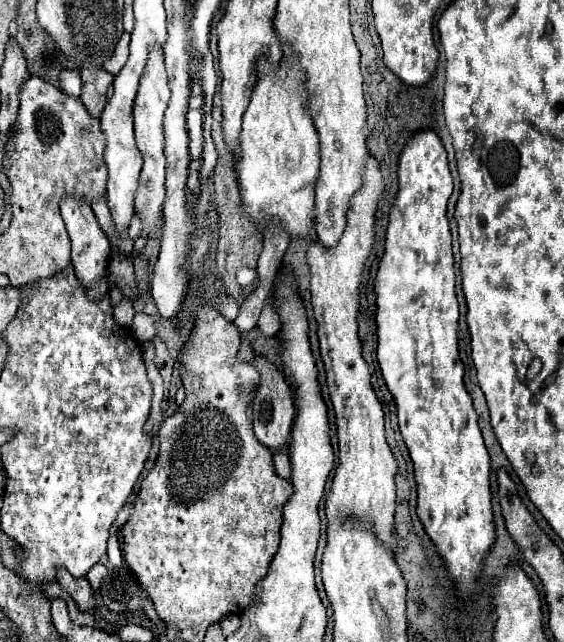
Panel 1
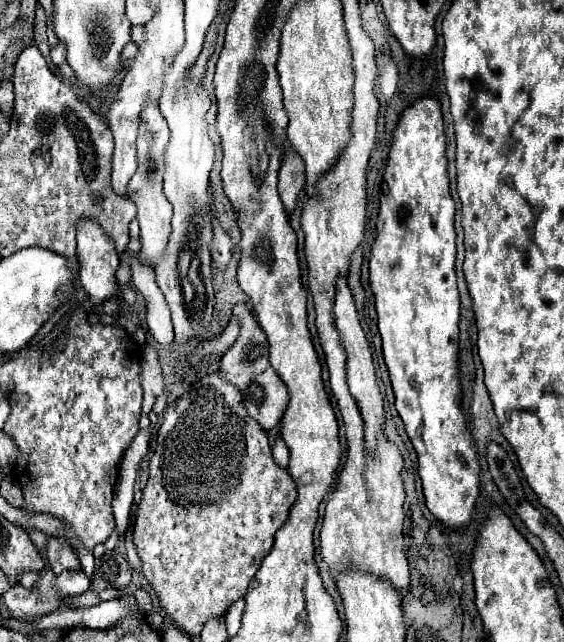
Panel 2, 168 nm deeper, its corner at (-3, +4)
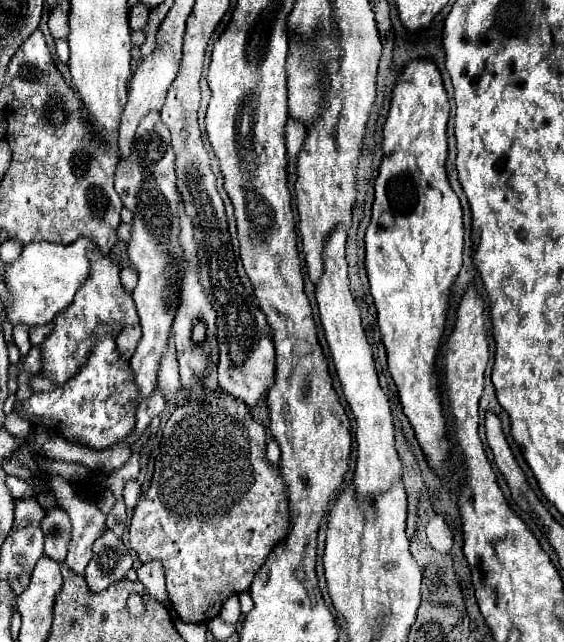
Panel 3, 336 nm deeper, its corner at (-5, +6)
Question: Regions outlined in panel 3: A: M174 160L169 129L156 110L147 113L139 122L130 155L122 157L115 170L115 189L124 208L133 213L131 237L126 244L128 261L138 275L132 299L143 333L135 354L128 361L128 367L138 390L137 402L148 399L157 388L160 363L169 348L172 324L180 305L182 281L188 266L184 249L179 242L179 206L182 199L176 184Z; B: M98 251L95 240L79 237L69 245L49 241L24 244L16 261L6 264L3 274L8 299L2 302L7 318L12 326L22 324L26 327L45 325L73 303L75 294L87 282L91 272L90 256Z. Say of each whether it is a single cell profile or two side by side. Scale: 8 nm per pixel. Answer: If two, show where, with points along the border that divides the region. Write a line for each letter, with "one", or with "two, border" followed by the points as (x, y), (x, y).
A: one
B: one

